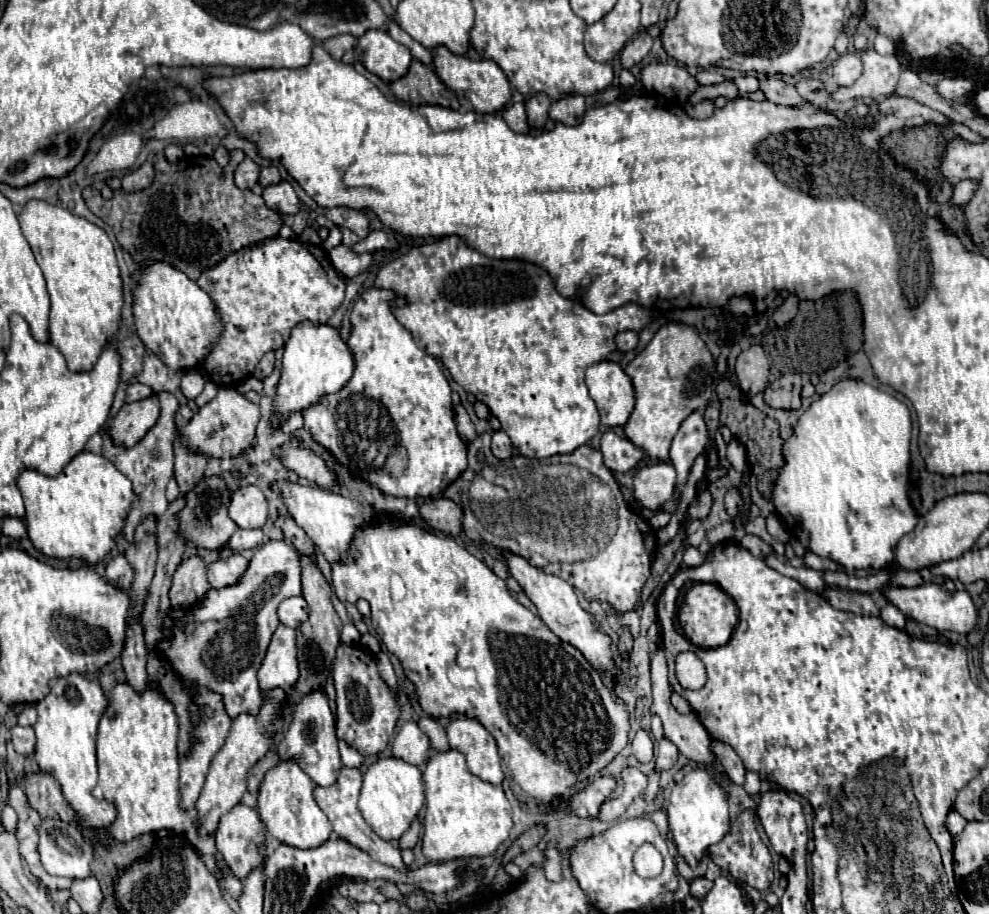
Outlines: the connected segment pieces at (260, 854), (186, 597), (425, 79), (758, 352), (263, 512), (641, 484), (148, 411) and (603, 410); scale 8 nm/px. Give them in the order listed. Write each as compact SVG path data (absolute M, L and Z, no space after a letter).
M237 804L233 810L229 810L221 818L217 832L215 832L221 864L227 864L229 868L233 868L235 876L239 876L239 878L249 876L249 872L253 868L257 868L259 864L263 864L263 860L267 858L267 836L265 834L267 834L267 830L265 830L259 814L245 804Z
M189 556L183 560L173 576L173 584L169 590L171 608L173 610L185 610L195 606L205 592L211 590L211 584L207 580L207 566L199 556Z
M413 60L407 74L395 82L389 82L391 92L407 102L407 104L433 104L457 110L459 102L457 96L439 80L433 68Z
M761 346L743 350L737 358L737 380L743 392L743 400L749 402L755 394L763 392L769 384L769 360Z
M245 486L233 492L229 516L239 528L263 528L267 514L265 494L257 486Z
M647 464L641 470L637 470L633 478L635 500L643 508L657 512L673 496L675 480L675 468L671 464Z
M157 396L123 404L121 410L109 420L109 436L117 446L131 448L137 444L149 428L159 418L159 402Z
M597 362L585 370L585 384L593 398L601 424L623 426L633 412L635 394L631 378L617 362Z

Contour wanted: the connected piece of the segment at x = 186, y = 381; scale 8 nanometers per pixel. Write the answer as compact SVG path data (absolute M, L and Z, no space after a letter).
M185 370L183 372L183 378L181 378L181 392L187 396L187 398L197 398L203 390L203 384L205 384L205 374L201 370Z

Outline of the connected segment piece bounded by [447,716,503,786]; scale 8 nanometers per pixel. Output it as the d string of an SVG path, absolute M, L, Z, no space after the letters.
M467 716L455 718L447 726L447 738L449 746L465 756L469 772L489 784L499 786L503 782L501 758L495 738L477 720Z

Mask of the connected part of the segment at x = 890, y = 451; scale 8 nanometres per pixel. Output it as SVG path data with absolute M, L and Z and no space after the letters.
M861 380L837 382L803 412L793 436L783 444L785 464L773 486L773 504L787 532L807 550L841 564L847 572L889 566L897 542L917 524L907 496L909 440L911 418L903 402Z

